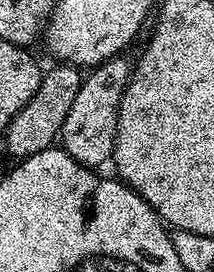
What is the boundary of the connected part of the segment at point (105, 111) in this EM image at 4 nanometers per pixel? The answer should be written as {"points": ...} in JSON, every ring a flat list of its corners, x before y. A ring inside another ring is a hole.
{"points":[[121,54,95,65,81,79,78,98,74,98,74,103,66,114,66,122,62,122,59,147,63,148,66,154,70,154,70,158,93,170,99,169,101,167,99,164,107,165,112,158,122,94,126,90,128,79,132,77,133,70,133,65,130,60,128,64,126,57,127,55]]}

